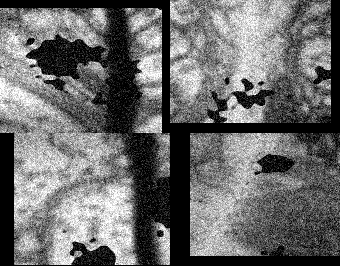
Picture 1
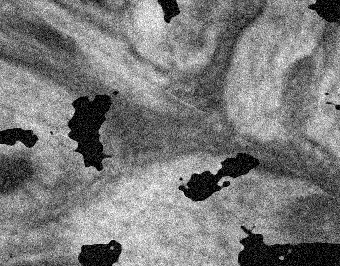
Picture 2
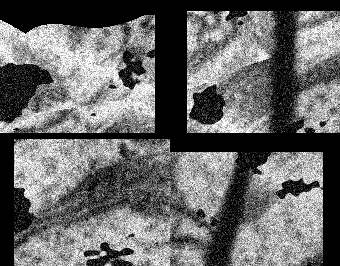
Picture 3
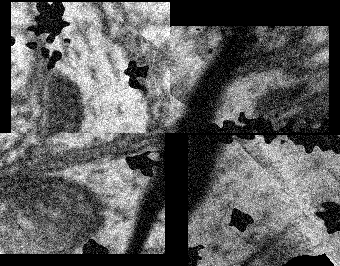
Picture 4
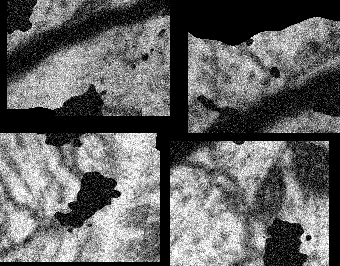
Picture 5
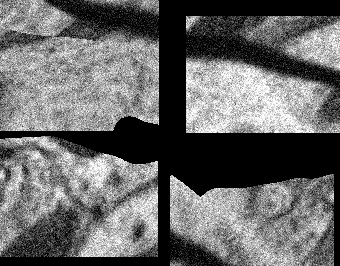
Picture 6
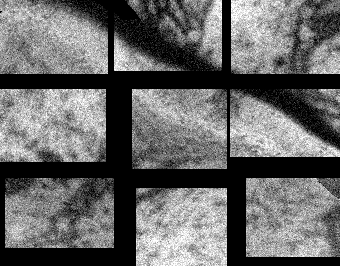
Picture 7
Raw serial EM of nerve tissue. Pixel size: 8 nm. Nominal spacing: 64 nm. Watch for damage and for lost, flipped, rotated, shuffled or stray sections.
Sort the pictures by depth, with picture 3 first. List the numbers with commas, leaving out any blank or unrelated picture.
3, 6, 5, 7, 2, 4, 1

